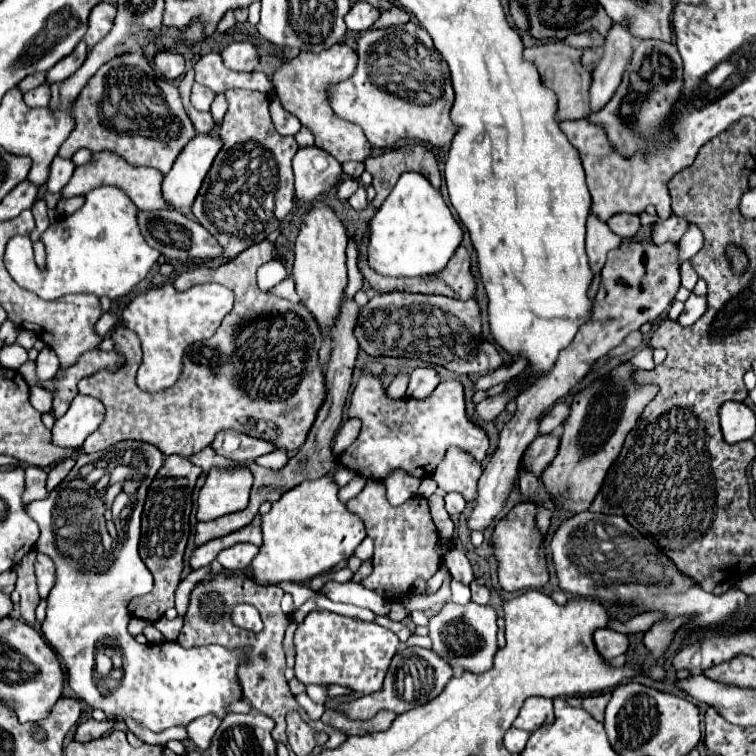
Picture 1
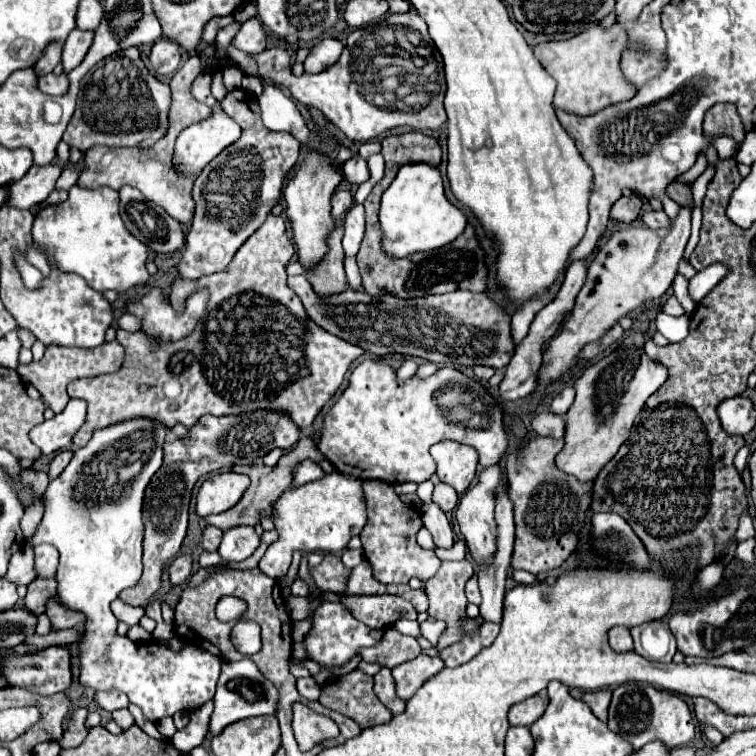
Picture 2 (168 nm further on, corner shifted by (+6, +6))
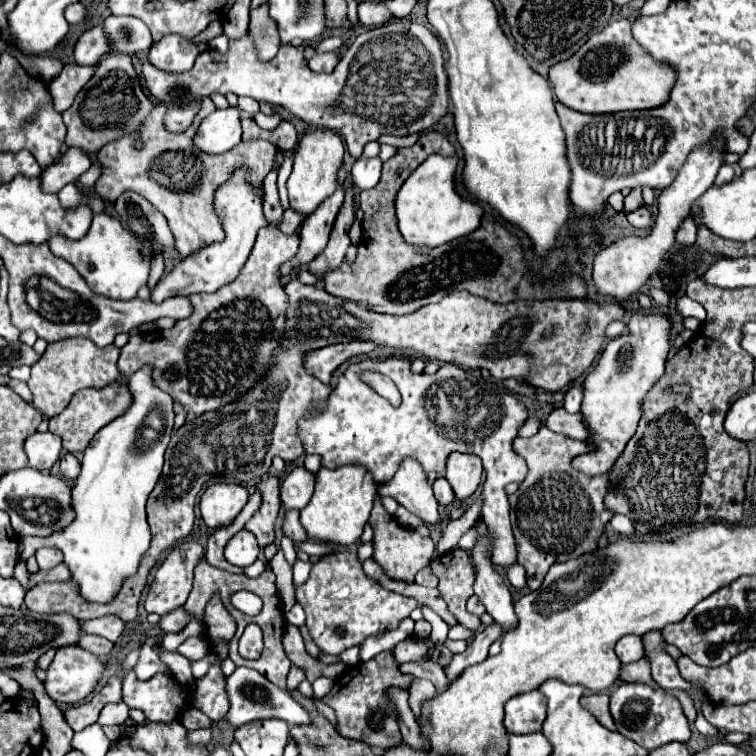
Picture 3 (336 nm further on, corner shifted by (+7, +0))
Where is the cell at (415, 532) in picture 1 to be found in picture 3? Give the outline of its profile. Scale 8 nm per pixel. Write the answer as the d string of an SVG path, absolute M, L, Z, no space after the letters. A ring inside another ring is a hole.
M379 497L375 499L375 505L373 505L373 511L371 511L371 519L369 519L373 531L375 531L375 553L373 553L373 559L377 563L381 563L381 567L385 569L385 573L393 579L399 579L399 581L413 581L415 579L415 573L421 571L425 567L425 563L429 563L433 559L433 551L435 551L435 543L431 541L431 537L421 537L417 531L411 531L411 529L405 529L401 527L381 505Z

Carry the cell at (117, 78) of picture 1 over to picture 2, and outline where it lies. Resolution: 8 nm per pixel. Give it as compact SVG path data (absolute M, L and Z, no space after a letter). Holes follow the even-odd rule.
M136 47L98 61L80 83L78 105L64 141L82 153L94 145L150 149L168 131L170 87L150 75ZM112 129L112 131L104 131Z

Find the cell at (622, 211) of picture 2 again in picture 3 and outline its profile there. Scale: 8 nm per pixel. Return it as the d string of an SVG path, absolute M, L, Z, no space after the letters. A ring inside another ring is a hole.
M641 187L633 189L627 197L625 197L625 209L623 211L633 211L637 207L643 205L643 195L641 195Z

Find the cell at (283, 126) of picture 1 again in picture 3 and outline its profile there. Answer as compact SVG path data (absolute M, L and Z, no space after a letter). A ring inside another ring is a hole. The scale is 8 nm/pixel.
M257 113L257 115L255 115L255 121L257 121L257 125L259 125L261 129L275 129L275 127L281 123L279 115L267 117L267 115L263 115L263 113Z

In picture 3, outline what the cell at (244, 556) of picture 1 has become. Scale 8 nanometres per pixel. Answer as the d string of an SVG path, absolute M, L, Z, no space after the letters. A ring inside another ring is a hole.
M247 529L239 531L237 535L233 535L229 539L227 547L225 547L225 559L231 565L237 565L237 567L247 567L247 565L255 563L257 561L257 555L259 555L257 539Z

